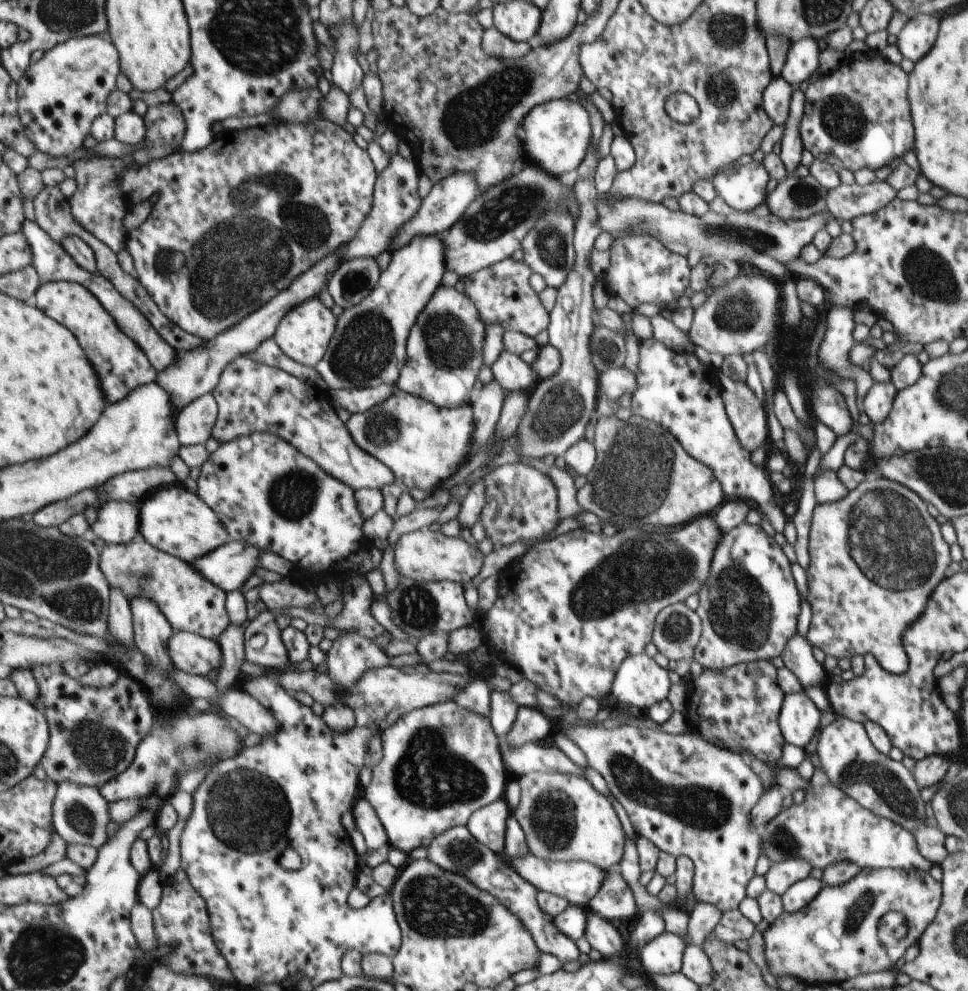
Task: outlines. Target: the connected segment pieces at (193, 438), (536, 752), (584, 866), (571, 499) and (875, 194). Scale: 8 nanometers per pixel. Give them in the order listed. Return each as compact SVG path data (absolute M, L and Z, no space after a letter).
M212 393L182 409L177 418L181 444L186 447L206 445L206 442L214 437L219 416L219 403Z
M501 739L501 760L513 778L539 771L572 773L583 776L583 769L573 764L556 746L528 743L522 747L509 746Z
M529 853L526 857L510 859L515 872L532 884L537 891L545 891L566 898L569 905L588 908L594 896L601 891L608 872L587 861L548 861Z
M556 466L550 468L549 478L552 480L557 493L557 512L560 519L574 517L583 509L577 502L577 490L574 487L574 479L565 470Z
M886 181L868 185L840 184L829 189L826 196L827 210L838 221L852 221L855 217L868 215L885 208L897 199L897 190Z

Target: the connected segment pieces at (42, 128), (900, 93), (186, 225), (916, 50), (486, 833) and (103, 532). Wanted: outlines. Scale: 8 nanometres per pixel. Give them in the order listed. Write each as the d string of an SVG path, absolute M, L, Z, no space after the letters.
M100 34L68 40L53 50L46 52L44 58L34 62L25 78L20 80L21 118L33 142L41 153L56 157L74 155L84 149L86 138L92 135L94 124L101 115L107 113L109 97L118 89L119 77L123 74L121 54L110 34Z
M868 49L863 57L854 59L846 58L841 62L840 68L836 68L834 72L826 74L826 76L820 77L813 84L809 84L808 90L805 92L805 112L800 122L799 132L801 135L801 142L803 149L810 151L814 159L828 162L837 171L842 169L848 169L852 173L861 171L862 169L869 169L872 171L879 170L884 166L889 166L896 158L904 159L906 153L912 150L914 143L914 130L915 126L912 126L912 118L910 118L910 106L908 106L908 98L906 98L906 90L908 90L908 74L902 70L901 66L896 66L892 62L886 61L880 53L874 50Z
M325 118L309 124L270 124L246 131L226 131L216 136L214 143L205 150L199 152L179 150L171 156L154 160L146 165L134 165L123 172L119 178L119 186L132 206L150 201L150 198L156 194L160 195L148 221L130 234L127 248L134 258L139 280L143 286L146 286L164 314L187 332L206 342L212 341L238 327L238 324L246 321L256 311L265 308L266 304L291 288L296 280L306 275L306 272L346 247L346 244L357 236L364 218L370 213L372 190L375 190L374 182L377 182L376 170L370 162L367 150L356 146L352 135L348 134L344 126Z
M918 14L897 35L896 46L904 59L913 63L920 61L934 45L939 32L940 16Z
M503 798L475 811L465 826L477 842L494 853L504 854L506 820L512 813Z
M111 501L98 509L98 519L93 526L96 536L106 544L126 545L135 541L141 534L141 508L125 501Z

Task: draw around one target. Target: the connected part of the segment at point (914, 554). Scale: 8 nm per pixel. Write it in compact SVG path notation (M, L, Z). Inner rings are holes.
M866 473L867 480L864 480L855 490L849 491L845 498L839 502L817 505L813 511L811 519L811 528L809 531L809 566L807 571L808 577L808 603L812 607L812 623L808 630L807 640L811 646L817 647L824 652L824 655L833 656L836 659L848 658L854 656L864 656L872 654L876 660L880 662L886 672L894 675L905 674L909 670L909 656L905 652L903 646L904 632L914 623L926 609L930 596L934 593L936 586L942 582L946 568L950 566L949 545L940 534L940 526L938 522L928 514L928 506L920 496L917 496L912 489L908 489L905 485L899 484L897 481L889 480L888 477L882 477L878 473Z

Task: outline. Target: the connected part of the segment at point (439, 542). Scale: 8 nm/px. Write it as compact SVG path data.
M428 527L404 534L393 552L401 576L425 582L469 582L480 572L485 558L477 545L469 545L460 535L448 537L441 531L432 532Z

